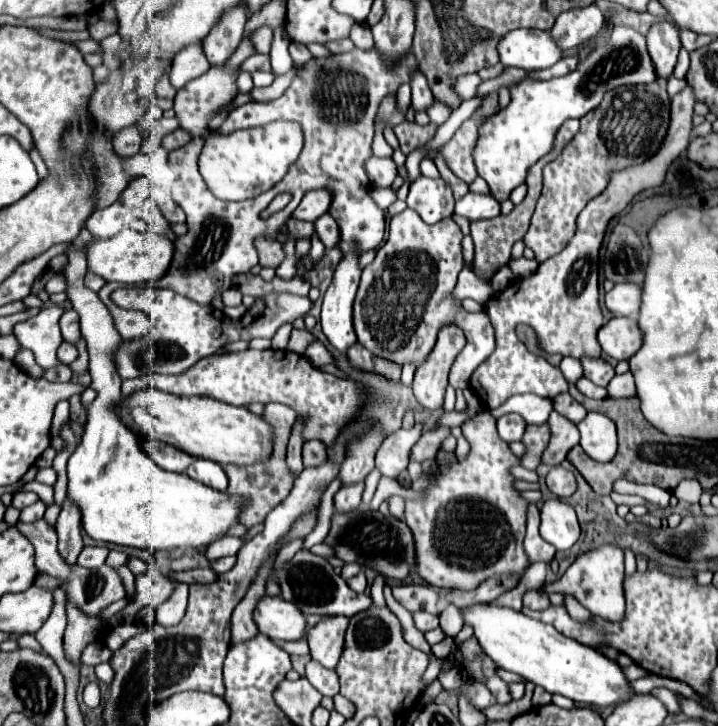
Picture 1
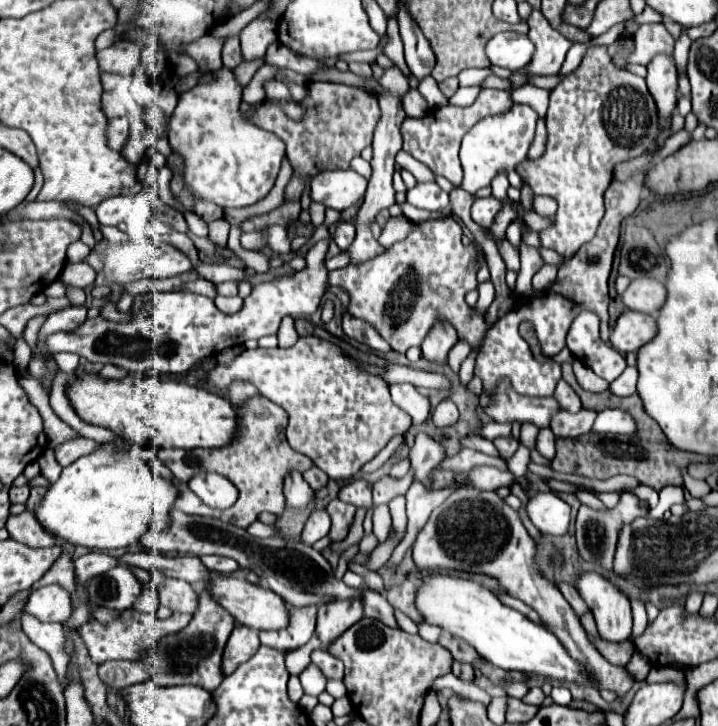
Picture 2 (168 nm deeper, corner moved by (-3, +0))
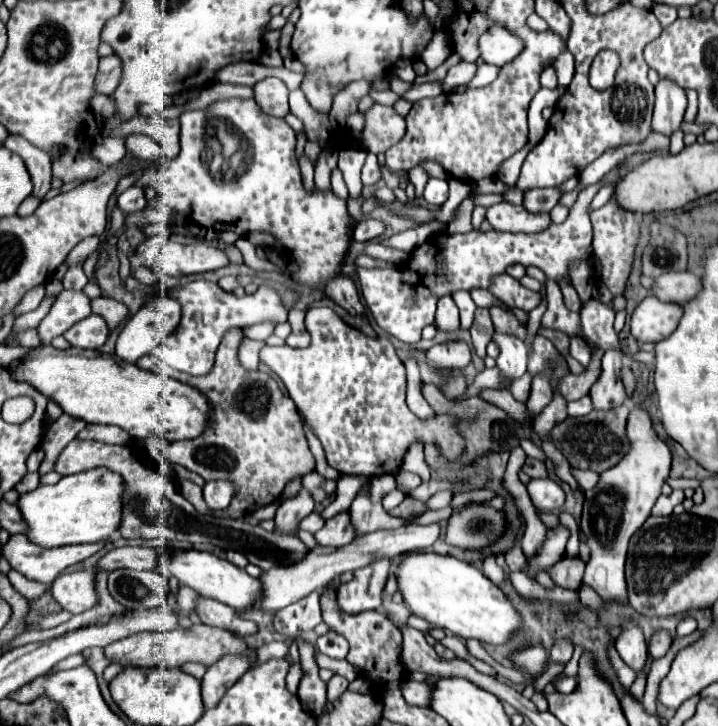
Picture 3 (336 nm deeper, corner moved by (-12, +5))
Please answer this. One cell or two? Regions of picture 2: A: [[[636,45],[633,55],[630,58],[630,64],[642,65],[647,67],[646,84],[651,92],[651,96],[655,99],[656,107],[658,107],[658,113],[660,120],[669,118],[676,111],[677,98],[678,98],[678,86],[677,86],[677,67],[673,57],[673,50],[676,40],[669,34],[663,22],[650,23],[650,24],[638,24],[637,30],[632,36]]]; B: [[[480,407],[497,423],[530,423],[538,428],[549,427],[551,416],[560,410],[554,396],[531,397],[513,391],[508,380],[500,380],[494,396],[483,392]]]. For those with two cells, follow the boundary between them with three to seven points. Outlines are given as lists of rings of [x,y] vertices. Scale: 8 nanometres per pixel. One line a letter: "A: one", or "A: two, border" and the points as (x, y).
A: two, border (672, 55), (670, 53), (658, 53), (645, 65)
B: one

